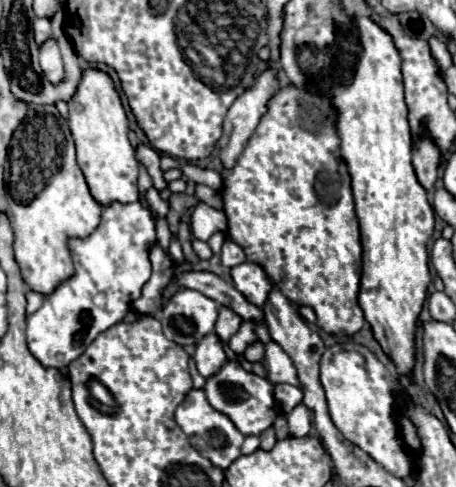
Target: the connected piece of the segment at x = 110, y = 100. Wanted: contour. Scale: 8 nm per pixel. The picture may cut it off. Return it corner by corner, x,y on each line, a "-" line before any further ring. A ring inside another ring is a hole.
90,68
84,72
74,98
68,102
70,108
70,132
76,142
78,166
90,186
92,198
100,206
112,202
130,204
138,200
138,160
128,140
128,118
122,108
120,96
108,74

